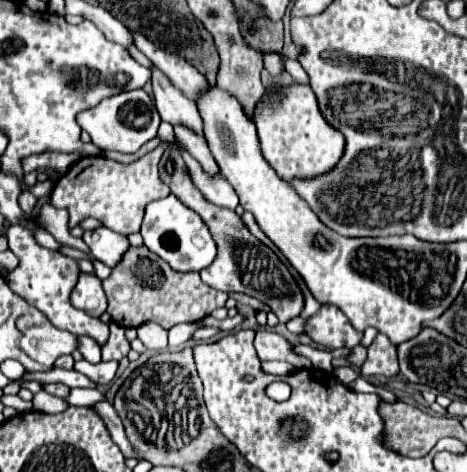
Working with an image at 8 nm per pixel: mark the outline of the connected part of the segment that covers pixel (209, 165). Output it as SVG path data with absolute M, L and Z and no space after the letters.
M175 127L175 135L177 135L177 141L181 143L183 149L187 149L197 161L199 165L203 167L203 171L211 177L219 175L219 167L205 143L205 139L199 139L199 135L191 135L191 131L187 131L185 127Z

